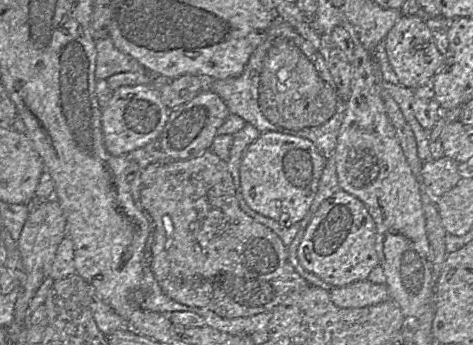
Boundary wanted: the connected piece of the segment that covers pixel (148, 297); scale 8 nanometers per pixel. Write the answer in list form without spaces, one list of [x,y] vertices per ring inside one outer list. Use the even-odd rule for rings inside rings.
[[[147,262],[144,264],[142,282],[132,292],[132,301],[138,308],[162,314],[190,312],[190,306],[176,302],[162,291]]]

